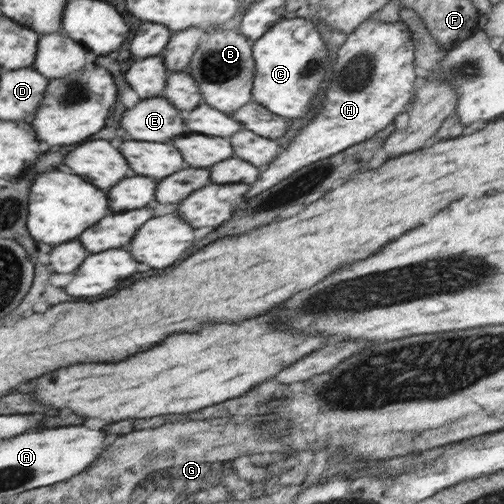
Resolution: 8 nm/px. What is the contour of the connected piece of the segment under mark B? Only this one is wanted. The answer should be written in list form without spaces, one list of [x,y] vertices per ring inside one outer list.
[[[234,30],[207,31],[206,38],[197,44],[198,50],[190,61],[189,68],[192,77],[203,94],[204,102],[218,111],[232,113],[242,110],[252,98],[252,80],[254,76],[253,42]]]

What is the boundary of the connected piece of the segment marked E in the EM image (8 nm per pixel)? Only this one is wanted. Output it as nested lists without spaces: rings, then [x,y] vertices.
[[[169,99],[142,100],[134,110],[124,112],[122,128],[140,142],[166,142],[184,134],[184,120]]]

